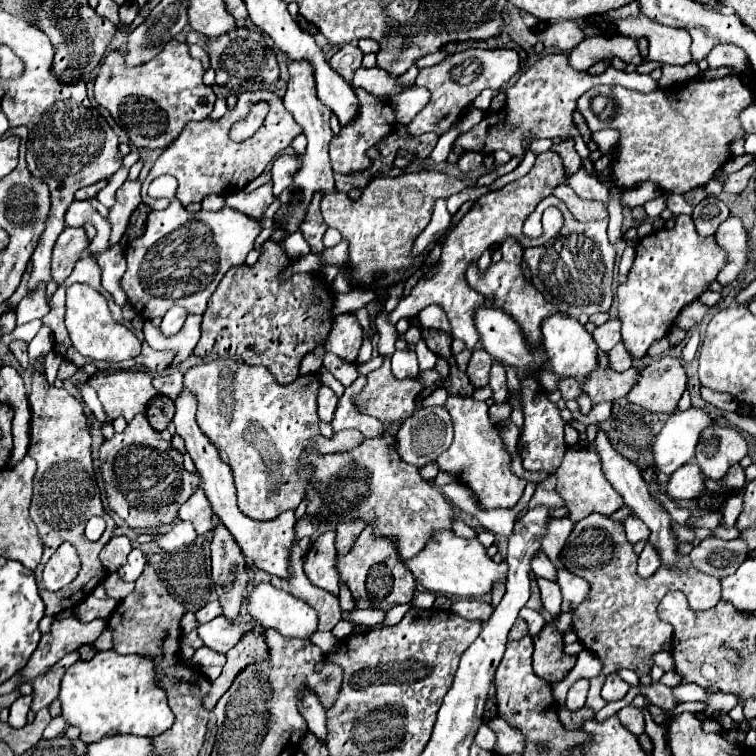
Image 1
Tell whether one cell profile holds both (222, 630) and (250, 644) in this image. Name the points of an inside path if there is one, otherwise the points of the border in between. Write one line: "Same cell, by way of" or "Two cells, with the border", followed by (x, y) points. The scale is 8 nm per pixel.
Two cells, with the border (226, 653), (234, 648), (246, 634), (254, 631), (257, 623)

